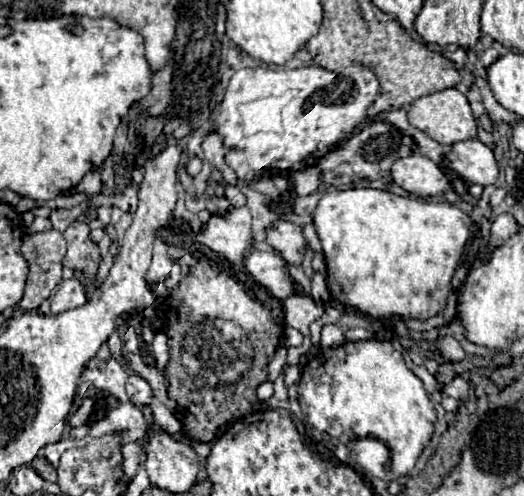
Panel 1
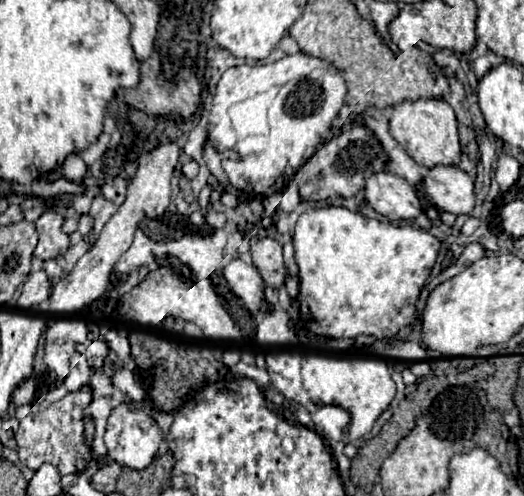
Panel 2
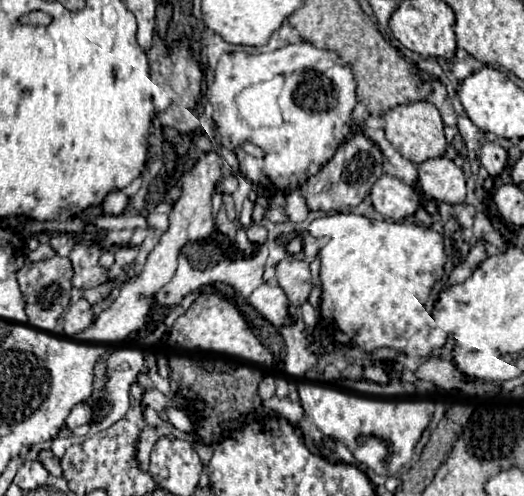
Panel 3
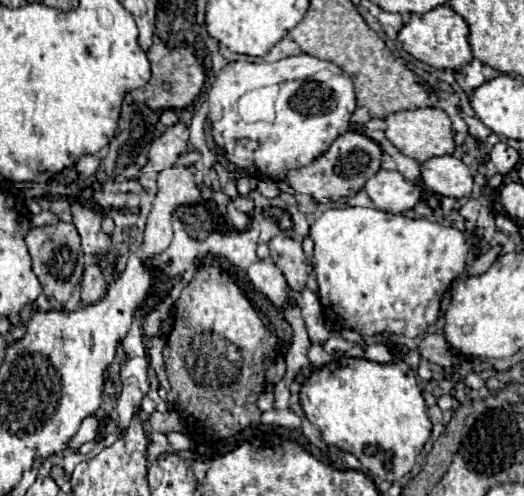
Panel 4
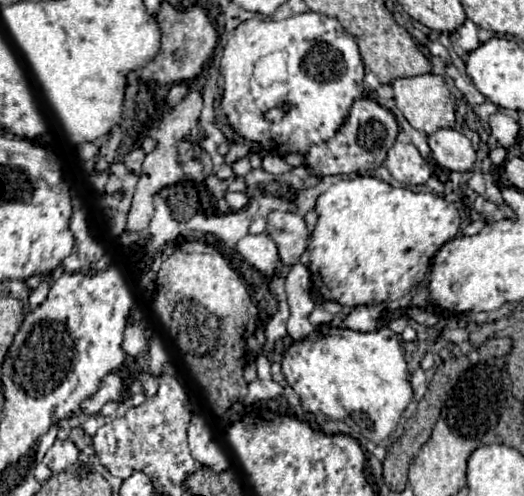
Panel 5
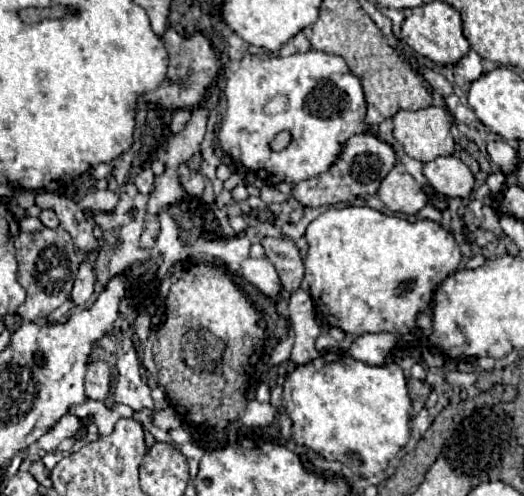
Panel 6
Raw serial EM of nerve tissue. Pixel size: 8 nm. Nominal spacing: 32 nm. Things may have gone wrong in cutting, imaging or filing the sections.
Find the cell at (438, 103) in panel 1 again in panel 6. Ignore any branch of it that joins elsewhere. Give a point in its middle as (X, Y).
(425, 134)

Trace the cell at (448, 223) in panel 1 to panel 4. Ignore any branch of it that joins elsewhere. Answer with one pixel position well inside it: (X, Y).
(372, 273)

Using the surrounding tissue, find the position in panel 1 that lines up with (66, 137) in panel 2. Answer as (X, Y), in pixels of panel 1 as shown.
(84, 159)

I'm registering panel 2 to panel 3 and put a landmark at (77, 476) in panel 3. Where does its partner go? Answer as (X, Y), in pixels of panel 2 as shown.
(29, 451)

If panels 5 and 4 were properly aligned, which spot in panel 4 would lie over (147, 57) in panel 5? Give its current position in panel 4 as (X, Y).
(140, 83)

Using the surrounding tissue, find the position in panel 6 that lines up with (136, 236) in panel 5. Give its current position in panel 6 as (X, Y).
(145, 257)

